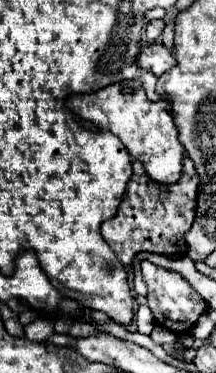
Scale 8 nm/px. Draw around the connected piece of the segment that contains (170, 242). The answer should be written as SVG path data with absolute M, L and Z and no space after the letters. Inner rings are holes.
M184 156L184 168L182 178L176 184L164 186L146 174L144 166L134 160L134 174L126 186L126 194L118 206L118 214L106 222L102 222L102 236L122 260L122 264L132 264L134 256L138 252L154 252L164 256L176 256L186 252L186 240L184 234L192 228L192 222L196 218L196 206L198 206L198 186L200 178L194 170L194 162L190 162L188 156Z

